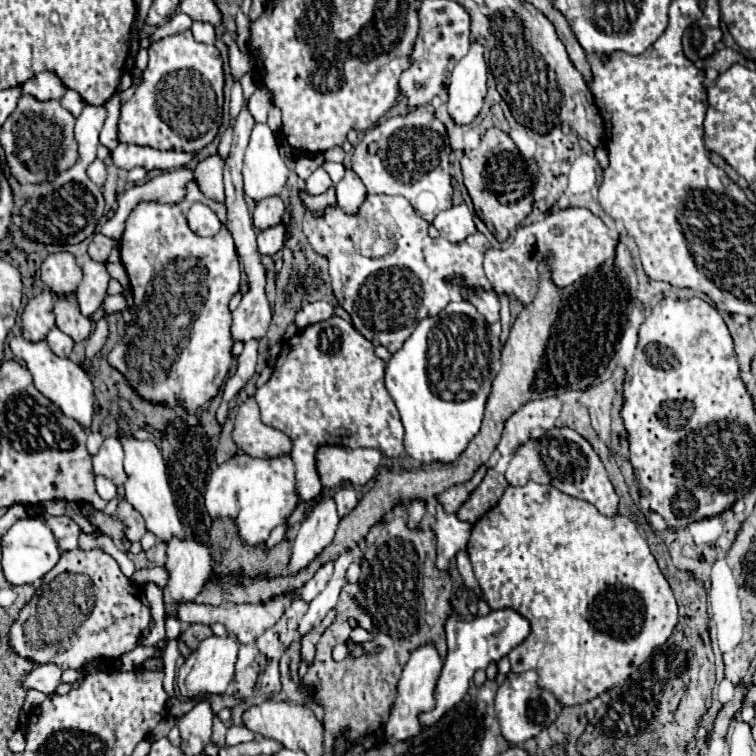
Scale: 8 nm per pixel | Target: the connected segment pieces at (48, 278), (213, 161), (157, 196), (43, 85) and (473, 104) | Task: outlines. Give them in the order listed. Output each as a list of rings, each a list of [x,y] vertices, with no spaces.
[[[54,253],[48,255],[42,263],[40,279],[54,295],[74,297],[76,287],[80,283],[80,267],[70,253]]]
[[[212,155],[206,161],[198,163],[194,171],[194,181],[200,187],[208,199],[216,199],[218,203],[224,203],[224,183],[222,183],[222,169],[224,161],[220,155]]]
[[[178,169],[178,171],[168,171],[162,173],[144,185],[136,185],[128,189],[120,199],[118,199],[118,209],[110,221],[104,223],[102,235],[122,235],[124,223],[132,209],[142,203],[142,201],[160,201],[160,203],[180,203],[186,195],[186,185],[192,181],[192,171],[190,169]]]
[[[38,73],[32,79],[28,79],[22,85],[22,91],[26,91],[28,95],[32,95],[34,99],[40,101],[50,101],[50,99],[60,99],[66,91],[66,87],[62,85],[62,81],[54,75],[54,73]]]
[[[472,43],[470,51],[456,63],[452,71],[452,83],[448,89],[448,113],[458,125],[468,125],[482,109],[486,95],[486,61],[482,57],[484,47]]]

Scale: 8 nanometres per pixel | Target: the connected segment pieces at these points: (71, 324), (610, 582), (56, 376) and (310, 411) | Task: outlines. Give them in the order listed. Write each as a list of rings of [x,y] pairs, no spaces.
[[[58,297],[54,305],[54,315],[56,315],[56,327],[70,335],[76,343],[86,341],[92,331],[92,323],[80,313],[76,299],[66,299]]]
[[[528,481],[524,487],[508,487],[504,491],[504,495],[500,497],[498,505],[494,509],[490,509],[474,525],[466,551],[468,551],[468,557],[472,561],[474,575],[482,587],[484,601],[490,605],[490,609],[510,607],[510,609],[518,611],[520,615],[524,615],[532,625],[532,633],[528,635],[528,639],[522,645],[518,645],[516,649],[512,649],[508,655],[508,659],[512,663],[512,673],[524,673],[524,671],[534,669],[538,673],[538,685],[542,689],[550,691],[562,707],[582,705],[594,697],[600,697],[608,689],[622,687],[628,681],[628,677],[650,659],[654,649],[658,649],[660,645],[664,645],[668,641],[668,637],[672,635],[672,631],[678,623],[678,605],[676,605],[674,593],[672,593],[666,577],[660,573],[658,563],[656,563],[654,555],[650,553],[646,539],[638,533],[636,523],[630,517],[622,517],[622,515],[606,517],[592,503],[568,497],[552,485],[540,485],[540,483]]]
[[[14,335],[14,337],[10,339],[10,349],[12,349],[12,353],[14,353],[18,359],[22,359],[22,361],[26,363],[28,371],[30,371],[32,377],[34,377],[36,389],[38,389],[42,395],[46,395],[66,417],[74,419],[74,421],[80,423],[84,429],[88,429],[90,423],[92,423],[92,415],[94,415],[94,387],[92,387],[88,375],[84,373],[84,369],[82,369],[80,365],[72,363],[70,359],[60,359],[60,357],[56,357],[44,341],[40,341],[40,343],[30,343],[30,341],[26,341],[22,335],[18,335],[18,337]]]
[[[336,315],[306,327],[282,345],[272,377],[254,397],[258,397],[262,421],[292,439],[302,501],[316,497],[322,489],[314,455],[324,443],[352,443],[352,449],[370,447],[386,457],[404,455],[404,429],[384,387],[384,369],[386,363],[376,357],[374,345]]]

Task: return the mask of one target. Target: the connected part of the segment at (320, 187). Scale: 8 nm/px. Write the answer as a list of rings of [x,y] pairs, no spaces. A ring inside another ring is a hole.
[[[318,167],[318,169],[306,179],[306,189],[308,189],[310,195],[320,195],[320,193],[324,193],[330,185],[332,185],[332,181],[330,181],[328,173],[326,173],[322,167]]]

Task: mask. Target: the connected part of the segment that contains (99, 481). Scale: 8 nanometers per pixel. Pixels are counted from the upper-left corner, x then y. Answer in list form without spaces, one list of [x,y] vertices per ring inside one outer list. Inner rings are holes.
[[[96,477],[96,491],[104,501],[110,501],[116,497],[116,487],[112,481],[104,479],[104,477]]]

